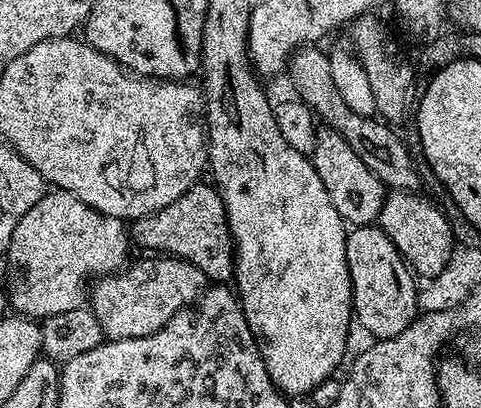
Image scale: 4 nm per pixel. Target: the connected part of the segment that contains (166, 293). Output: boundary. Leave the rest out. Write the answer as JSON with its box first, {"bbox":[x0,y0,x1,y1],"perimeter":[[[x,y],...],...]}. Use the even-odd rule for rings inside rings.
{"bbox":[89,256,209,342],"perimeter":[[[143,256],[140,262],[134,262],[114,274],[103,275],[89,290],[89,309],[96,316],[104,339],[113,342],[157,332],[169,324],[177,312],[195,302],[209,285],[201,268],[189,264],[184,258]]]}

